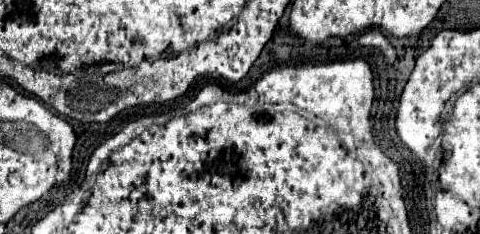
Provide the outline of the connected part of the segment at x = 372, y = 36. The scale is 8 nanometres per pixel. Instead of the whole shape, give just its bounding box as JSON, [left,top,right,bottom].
[359,30,397,64]

